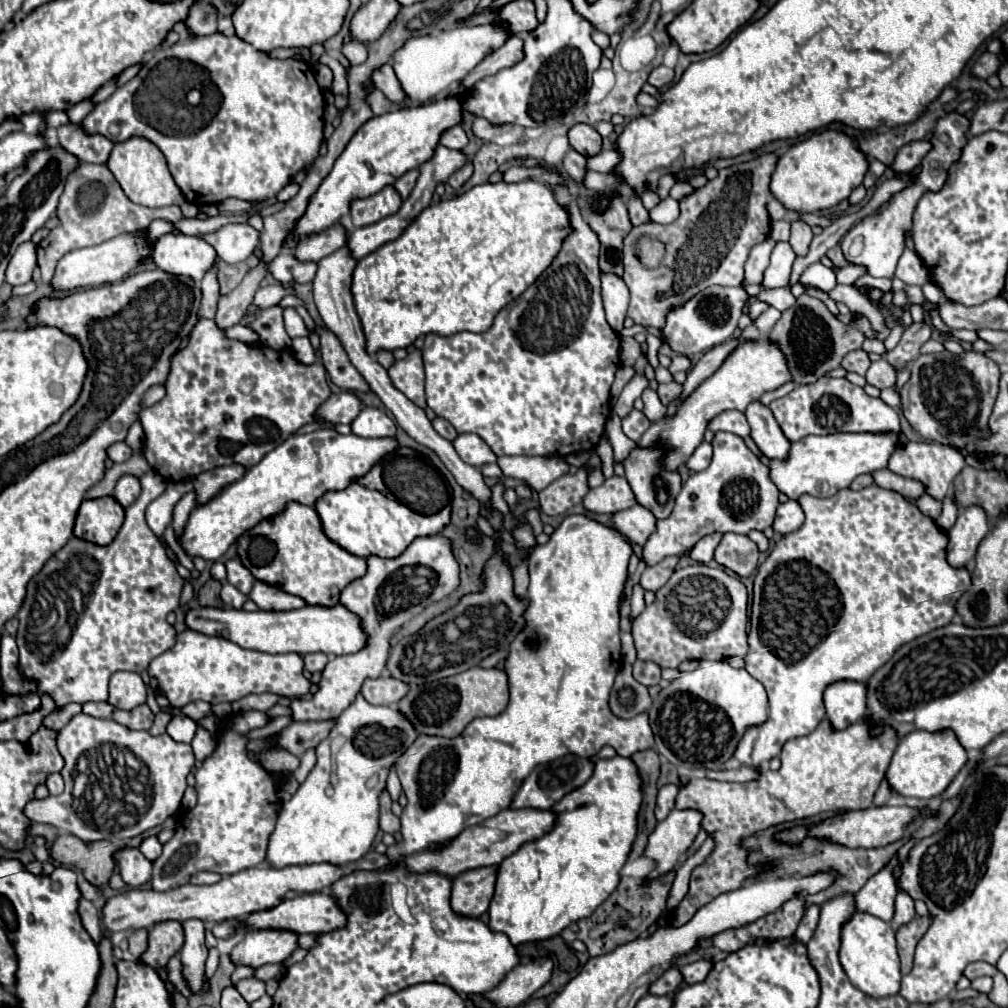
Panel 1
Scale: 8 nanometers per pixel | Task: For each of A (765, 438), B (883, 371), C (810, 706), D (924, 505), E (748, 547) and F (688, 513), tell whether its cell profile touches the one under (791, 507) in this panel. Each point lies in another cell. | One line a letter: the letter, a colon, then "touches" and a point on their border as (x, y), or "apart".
A: apart
B: apart
C: touches (800, 526)
D: apart
E: apart
F: touches (774, 516)

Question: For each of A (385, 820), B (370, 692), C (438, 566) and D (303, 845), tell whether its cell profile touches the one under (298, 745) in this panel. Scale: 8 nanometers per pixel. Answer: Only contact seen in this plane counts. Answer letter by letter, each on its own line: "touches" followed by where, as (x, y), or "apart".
A: apart
B: apart
C: touches (314, 720)
D: touches (328, 733)

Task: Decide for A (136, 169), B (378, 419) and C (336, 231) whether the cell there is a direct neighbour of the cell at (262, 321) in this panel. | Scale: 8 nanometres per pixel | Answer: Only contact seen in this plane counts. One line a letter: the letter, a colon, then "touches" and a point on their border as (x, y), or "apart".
A: apart
B: apart
C: apart

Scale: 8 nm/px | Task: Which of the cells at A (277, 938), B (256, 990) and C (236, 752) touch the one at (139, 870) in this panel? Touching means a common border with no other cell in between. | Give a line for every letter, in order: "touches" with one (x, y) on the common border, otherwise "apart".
A: apart
B: apart
C: touches (151, 871)

